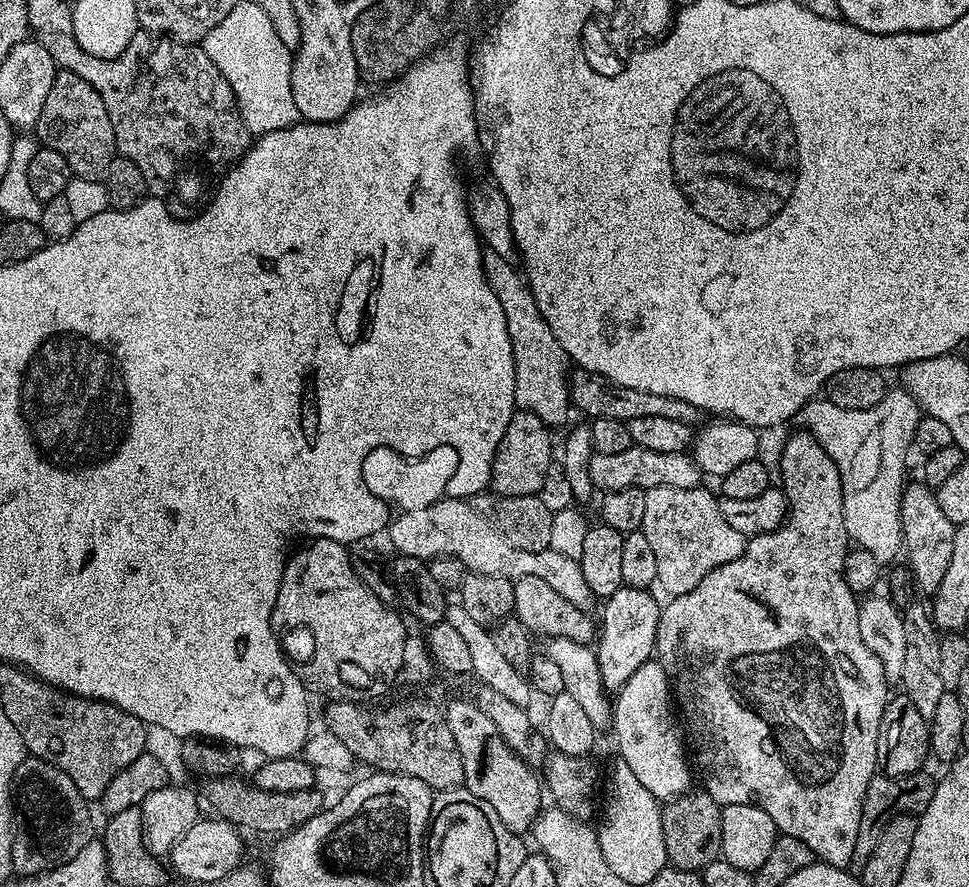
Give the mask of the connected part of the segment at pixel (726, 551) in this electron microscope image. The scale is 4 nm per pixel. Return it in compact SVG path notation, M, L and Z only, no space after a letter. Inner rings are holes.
M658 486L646 491L646 510L648 517L644 519L643 532L650 546L654 549L654 558L658 561L658 574L656 579L659 587L668 591L669 597L681 596L706 578L706 574L713 572L718 566L728 562L734 562L744 554L746 538L722 518L720 500L712 497L706 490L707 487L698 488L675 488L674 486Z

